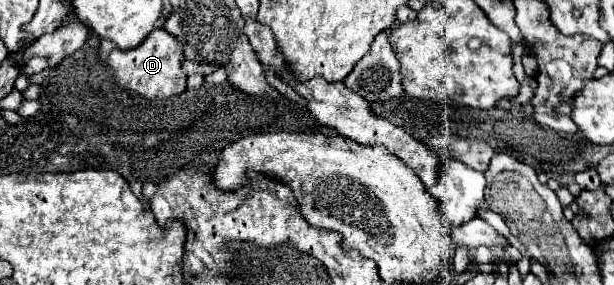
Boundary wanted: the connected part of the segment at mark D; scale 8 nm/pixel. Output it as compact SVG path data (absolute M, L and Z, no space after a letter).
M154 30L138 48L134 50L118 50L114 42L100 40L100 58L108 72L116 78L116 84L122 90L136 92L148 100L170 98L174 94L182 94L186 90L186 74L182 70L184 54L180 42L168 34L166 30Z

